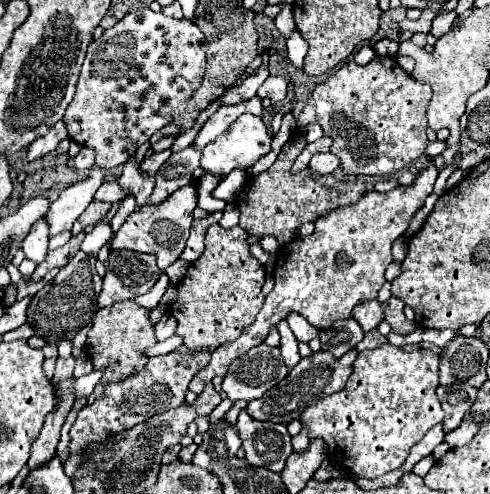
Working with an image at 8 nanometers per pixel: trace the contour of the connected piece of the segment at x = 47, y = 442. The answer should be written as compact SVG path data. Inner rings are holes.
M71 380L57 386L57 392L63 394L61 408L57 408L57 412L51 412L45 418L43 430L41 430L39 438L33 442L33 446L31 446L31 456L29 456L29 462L27 462L29 470L35 470L35 468L47 464L51 458L55 458L55 448L57 448L57 442L59 442L59 430L61 430L71 406L73 406Z

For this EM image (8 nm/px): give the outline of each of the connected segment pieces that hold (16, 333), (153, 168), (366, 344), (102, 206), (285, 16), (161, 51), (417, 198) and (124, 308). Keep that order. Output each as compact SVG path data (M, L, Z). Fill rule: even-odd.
M24 324L23 326L20 326L19 328L9 331L3 335L4 341L11 341L17 338L25 338L29 339L34 335L34 330L29 326L28 324Z
M163 150L163 152L159 152L159 154L151 154L149 158L143 158L143 160L141 160L139 170L141 170L145 176L155 176L157 170L159 170L159 166L161 166L169 156L171 156L169 150Z
M371 330L369 334L365 334L363 342L361 342L355 350L357 350L357 352L363 352L363 350L367 350L367 348L379 348L379 346L385 344L385 342L387 342L385 336L381 336L377 330Z
M91 202L91 204L87 206L87 210L77 218L75 226L83 230L83 228L89 226L89 224L97 224L97 222L107 214L109 206L111 206L111 204L107 204L107 202Z
M285 4L285 6L283 6L283 10L277 14L277 18L275 18L275 26L277 26L279 34L281 34L285 40L287 40L287 38L293 34L295 24L293 24L293 12L291 12L291 4Z
M151 8L129 12L87 48L75 98L63 116L69 138L83 146L91 146L97 152L95 166L101 170L125 164L141 144L145 144L165 124L183 114L187 102L201 86L205 72L205 52L205 36L193 20L167 18L165 14L153 12Z
M431 160L429 166L419 174L415 184L397 186L391 192L367 192L357 204L337 208L327 216L321 216L315 222L313 234L295 238L289 244L281 246L275 260L275 286L269 292L255 322L247 326L237 340L223 344L211 354L211 362L195 374L189 390L201 394L211 378L223 376L231 360L261 344L267 338L269 328L281 318L287 318L291 310L305 316L307 322L315 328L329 330L335 320L353 318L353 308L357 304L375 300L379 288L385 282L383 272L391 264L391 242L407 230L411 216L433 192L437 174L439 172Z
M123 300L113 306L97 310L97 314L93 318L93 326L87 334L87 344L85 344L85 352L89 352L93 370L105 372L103 378L99 380L99 384L95 386L95 396L101 398L107 384L121 382L129 376L135 376L139 370L143 370L149 360L145 356L145 350L155 344L157 344L157 338L155 338L153 322L149 320L147 308L135 304L133 300Z

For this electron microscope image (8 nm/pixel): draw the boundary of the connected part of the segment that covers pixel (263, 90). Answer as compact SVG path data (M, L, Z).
M269 76L263 84L261 84L261 88L257 90L257 96L259 98L269 98L269 100L273 100L273 102L277 102L277 100L283 100L285 96L287 96L287 80L285 78L281 78L281 76Z

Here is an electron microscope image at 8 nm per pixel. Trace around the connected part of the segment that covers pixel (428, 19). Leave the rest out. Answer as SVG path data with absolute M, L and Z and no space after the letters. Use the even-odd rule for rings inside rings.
M427 8L427 10L423 10L423 14L421 14L419 20L409 20L409 18L405 18L405 20L401 22L401 28L403 28L403 30L409 30L409 32L431 32L433 18L435 18L435 12Z

